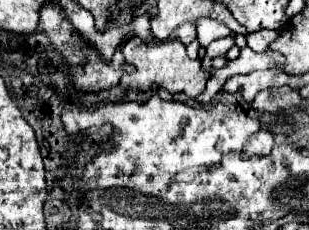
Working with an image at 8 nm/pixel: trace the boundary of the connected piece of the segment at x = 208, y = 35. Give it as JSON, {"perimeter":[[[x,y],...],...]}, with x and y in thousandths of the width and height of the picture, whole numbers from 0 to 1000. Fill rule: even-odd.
{"perimeter":[[[676,74],[638,91],[638,178],[650,187],[650,204],[670,204],[683,178],[728,161],[728,152],[748,152],[748,126],[735,109],[702,100]]]}

